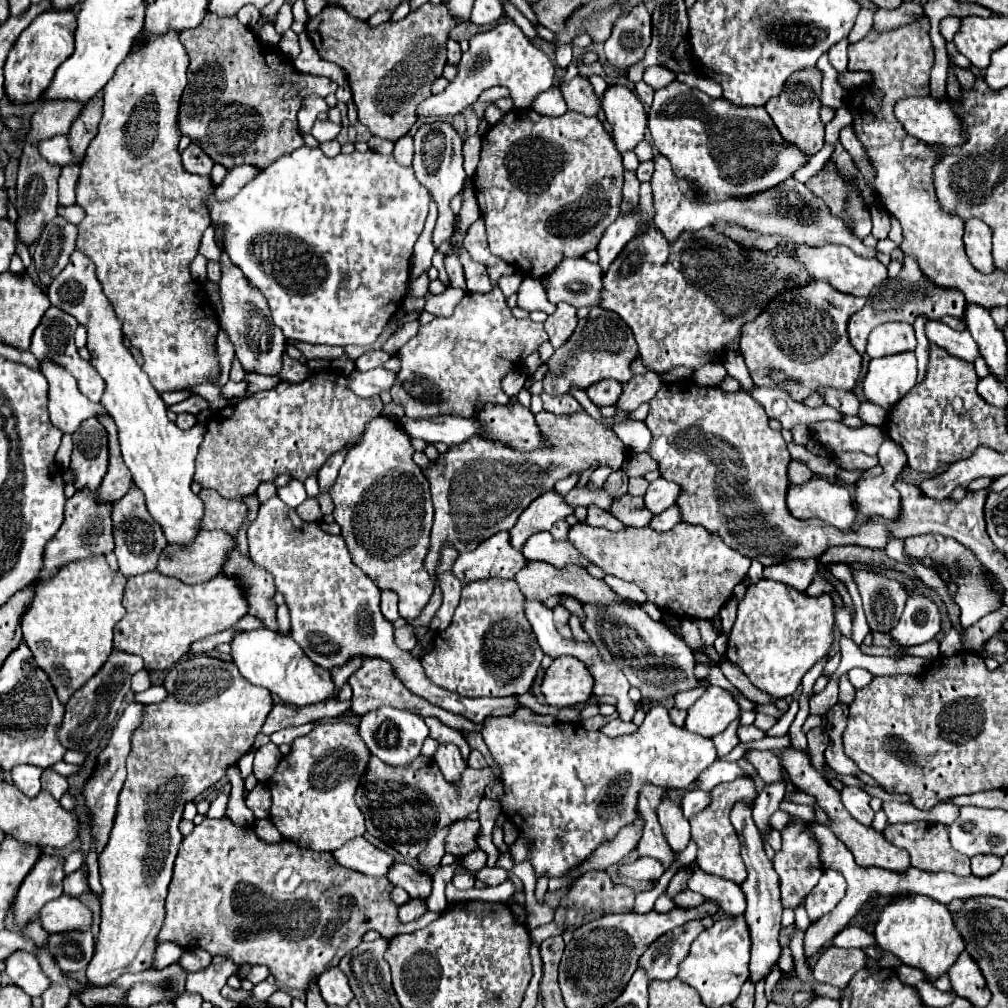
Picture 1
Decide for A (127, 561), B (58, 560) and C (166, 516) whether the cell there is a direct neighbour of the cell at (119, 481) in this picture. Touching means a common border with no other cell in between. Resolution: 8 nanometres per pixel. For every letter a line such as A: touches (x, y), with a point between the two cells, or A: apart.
A: touches (124, 496)
B: touches (99, 502)
C: touches (120, 449)

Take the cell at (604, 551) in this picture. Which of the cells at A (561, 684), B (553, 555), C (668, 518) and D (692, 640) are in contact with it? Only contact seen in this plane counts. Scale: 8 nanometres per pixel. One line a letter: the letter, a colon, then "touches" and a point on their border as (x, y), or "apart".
A: apart
B: touches (578, 549)
C: touches (662, 531)
D: touches (688, 617)

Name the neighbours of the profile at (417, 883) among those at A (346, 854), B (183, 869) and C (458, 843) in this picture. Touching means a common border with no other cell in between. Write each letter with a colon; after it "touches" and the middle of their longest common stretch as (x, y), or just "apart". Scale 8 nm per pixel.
A: touches (389, 868)
B: touches (389, 882)
C: apart

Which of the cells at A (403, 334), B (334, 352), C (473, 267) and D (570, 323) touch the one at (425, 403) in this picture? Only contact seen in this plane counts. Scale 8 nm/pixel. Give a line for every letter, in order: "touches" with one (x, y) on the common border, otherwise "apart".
A: touches (407, 340)
B: apart
C: touches (481, 292)
D: touches (545, 331)

